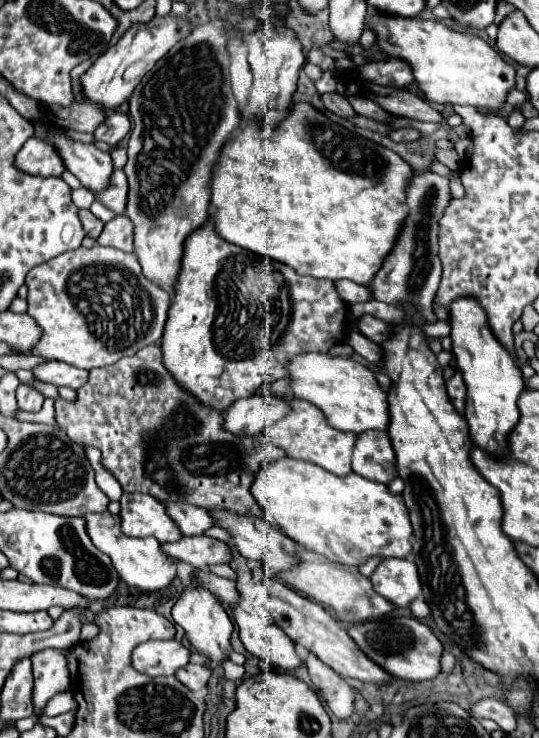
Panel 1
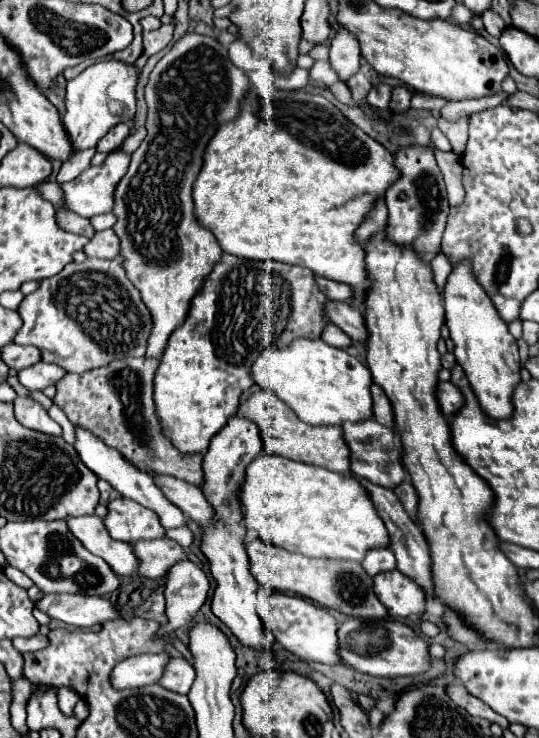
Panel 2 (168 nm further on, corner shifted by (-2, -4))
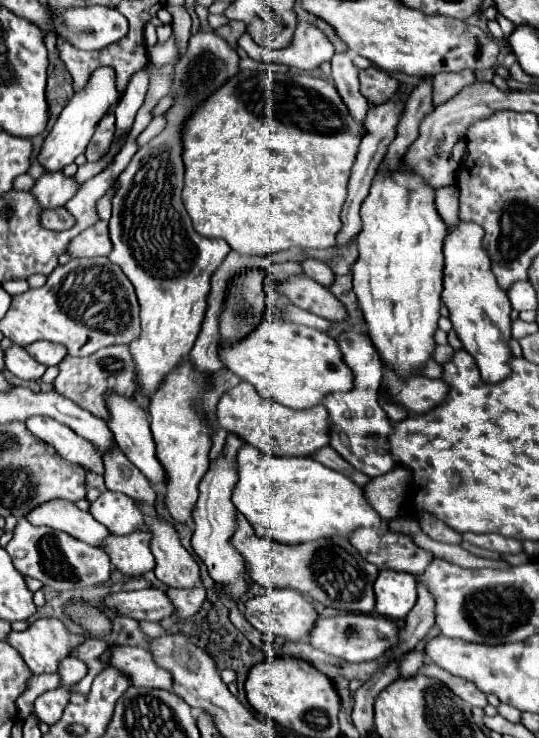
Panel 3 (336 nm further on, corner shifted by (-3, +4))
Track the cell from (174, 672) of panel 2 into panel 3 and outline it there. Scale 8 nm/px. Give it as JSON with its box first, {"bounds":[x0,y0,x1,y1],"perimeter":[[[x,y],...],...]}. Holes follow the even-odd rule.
{"bounds":[108,642,172,690],"perimeter":[[[114,642],[110,648],[108,666],[116,666],[120,672],[124,672],[132,686],[172,690],[170,672],[156,666],[152,656],[144,648],[134,648]]]}

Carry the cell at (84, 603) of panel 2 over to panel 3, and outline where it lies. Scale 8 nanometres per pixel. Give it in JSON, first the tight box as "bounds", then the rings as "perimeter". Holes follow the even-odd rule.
{"bounds":[106,588,176,622],"perimeter":[[[158,588],[110,594],[106,596],[106,606],[120,616],[130,616],[134,620],[148,622],[160,622],[176,614],[176,608],[166,596],[166,592]]]}

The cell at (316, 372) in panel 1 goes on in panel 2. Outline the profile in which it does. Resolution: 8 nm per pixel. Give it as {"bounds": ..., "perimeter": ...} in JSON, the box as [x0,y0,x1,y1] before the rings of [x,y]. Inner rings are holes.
{"bounds":[253,338,373,426],"perimeter":[[[299,338],[291,342],[289,348],[265,350],[253,364],[255,382],[287,402],[295,414],[313,426],[341,426],[347,422],[371,420],[373,400],[371,400],[371,372],[355,356],[345,350],[333,348],[323,340]]]}

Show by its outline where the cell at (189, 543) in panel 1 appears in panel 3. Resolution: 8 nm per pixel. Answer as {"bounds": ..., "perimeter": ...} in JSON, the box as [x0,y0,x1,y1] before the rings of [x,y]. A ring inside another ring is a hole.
{"bounds":[100,532,154,576],"perimeter":[[[130,532],[124,536],[108,536],[100,544],[110,556],[110,562],[124,576],[140,576],[154,568],[154,558],[150,552],[150,532]]]}

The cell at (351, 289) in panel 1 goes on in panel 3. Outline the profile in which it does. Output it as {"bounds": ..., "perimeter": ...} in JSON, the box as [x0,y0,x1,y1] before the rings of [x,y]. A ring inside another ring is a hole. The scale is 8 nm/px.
{"bounds":[300,258,334,286],"perimeter":[[[306,258],[306,260],[300,262],[300,266],[302,266],[302,272],[304,272],[306,276],[310,276],[310,278],[316,280],[316,282],[320,282],[322,286],[330,286],[332,280],[334,280],[332,270],[330,270],[322,260]]]}

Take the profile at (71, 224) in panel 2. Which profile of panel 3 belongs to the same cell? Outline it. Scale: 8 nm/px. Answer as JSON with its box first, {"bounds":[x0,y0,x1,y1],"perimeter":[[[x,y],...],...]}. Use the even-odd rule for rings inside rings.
{"bounds":[40,208,72,230],"perimeter":[[[54,208],[54,210],[42,210],[40,212],[40,224],[46,226],[48,230],[66,230],[72,226],[72,216],[64,208]]]}

